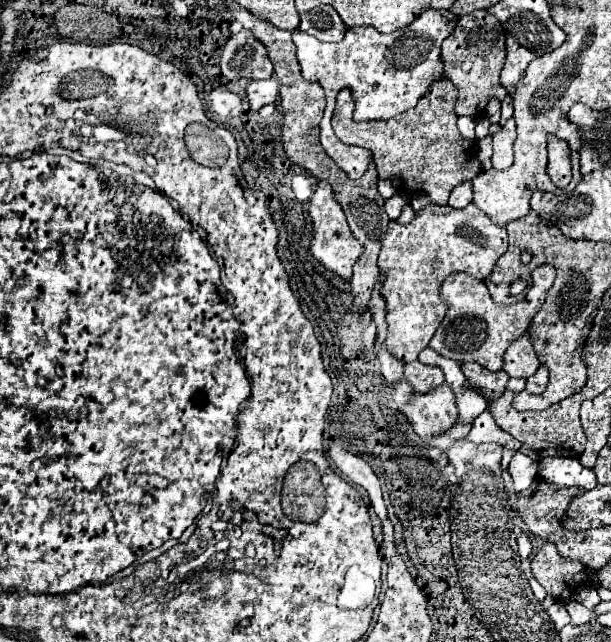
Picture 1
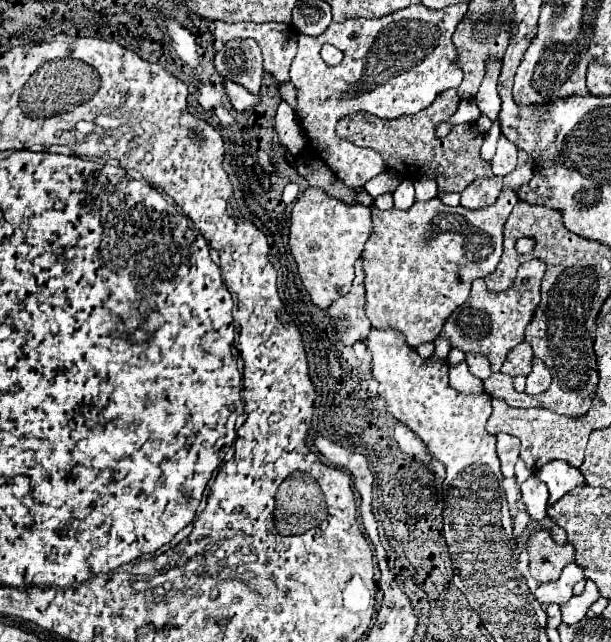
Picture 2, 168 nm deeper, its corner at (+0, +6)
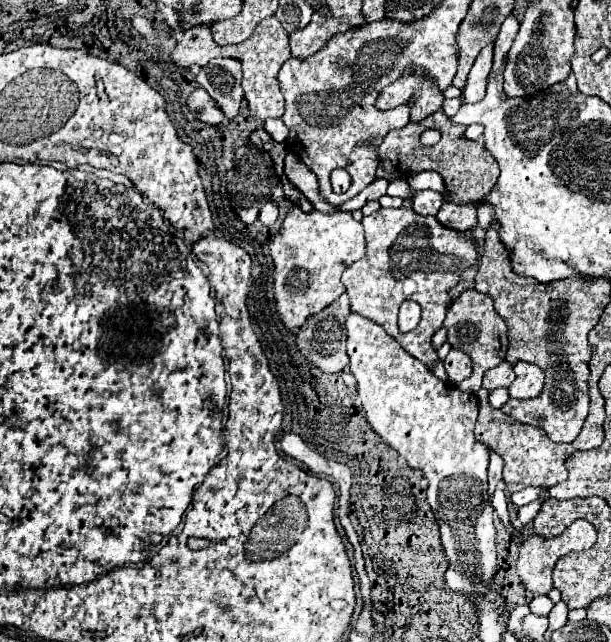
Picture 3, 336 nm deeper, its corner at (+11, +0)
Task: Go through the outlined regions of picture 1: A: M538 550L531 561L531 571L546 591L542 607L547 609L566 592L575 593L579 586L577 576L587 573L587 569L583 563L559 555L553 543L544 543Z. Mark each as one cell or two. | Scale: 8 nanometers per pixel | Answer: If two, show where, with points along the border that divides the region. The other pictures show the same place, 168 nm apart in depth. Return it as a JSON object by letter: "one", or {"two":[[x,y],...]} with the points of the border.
{"A":"one"}

